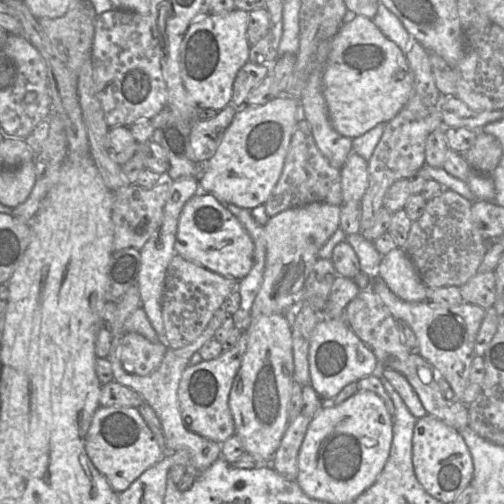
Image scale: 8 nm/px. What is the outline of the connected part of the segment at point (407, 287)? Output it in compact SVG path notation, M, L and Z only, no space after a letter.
M395 248L382 256L378 275L398 298L406 302L424 302L427 287L407 253Z

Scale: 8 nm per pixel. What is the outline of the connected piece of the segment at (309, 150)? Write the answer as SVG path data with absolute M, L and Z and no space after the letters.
M304 118L296 125L281 176L264 205L267 215L271 218L284 210L312 202L325 202L336 206L342 206L344 203L341 170L332 167L323 156L316 145L310 124Z

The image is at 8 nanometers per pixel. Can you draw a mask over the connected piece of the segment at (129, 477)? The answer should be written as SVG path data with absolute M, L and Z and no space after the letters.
M100 405L86 434L85 450L95 468L118 494L125 491L143 472L164 456L154 433L134 407Z

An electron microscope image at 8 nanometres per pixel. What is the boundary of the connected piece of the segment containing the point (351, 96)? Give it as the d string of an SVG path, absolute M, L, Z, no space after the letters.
M348 10L347 20L332 38L324 73L324 98L333 128L342 136L354 139L380 123L390 122L409 100L413 84L406 54L381 32L372 19Z

